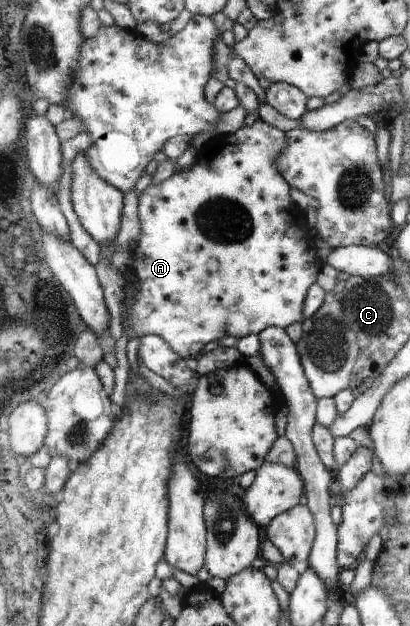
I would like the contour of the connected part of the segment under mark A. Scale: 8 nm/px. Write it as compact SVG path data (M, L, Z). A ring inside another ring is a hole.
M260 118L251 126L242 126L233 134L217 133L213 135L209 142L203 145L196 152L195 161L192 167L181 173L174 173L168 179L160 183L149 184L140 195L138 195L138 217L139 240L137 246L132 251L131 267L127 267L123 273L125 279L124 287L131 287L137 284L137 293L132 298L131 304L123 304L123 330L130 339L143 338L145 335L157 335L162 338L171 350L181 358L188 359L199 356L201 346L221 340L225 336L237 336L237 338L247 337L248 335L259 334L265 324L275 324L275 327L286 329L290 324L302 324L303 306L307 291L313 282L317 280L317 274L321 270L321 260L317 256L317 249L313 240L307 236L307 224L301 218L301 212L293 212L293 204L289 198L289 186L285 182L284 175L277 168L277 158L284 152L285 146L288 146L288 135L277 128L265 123ZM135 274L136 279L131 281L129 275Z

